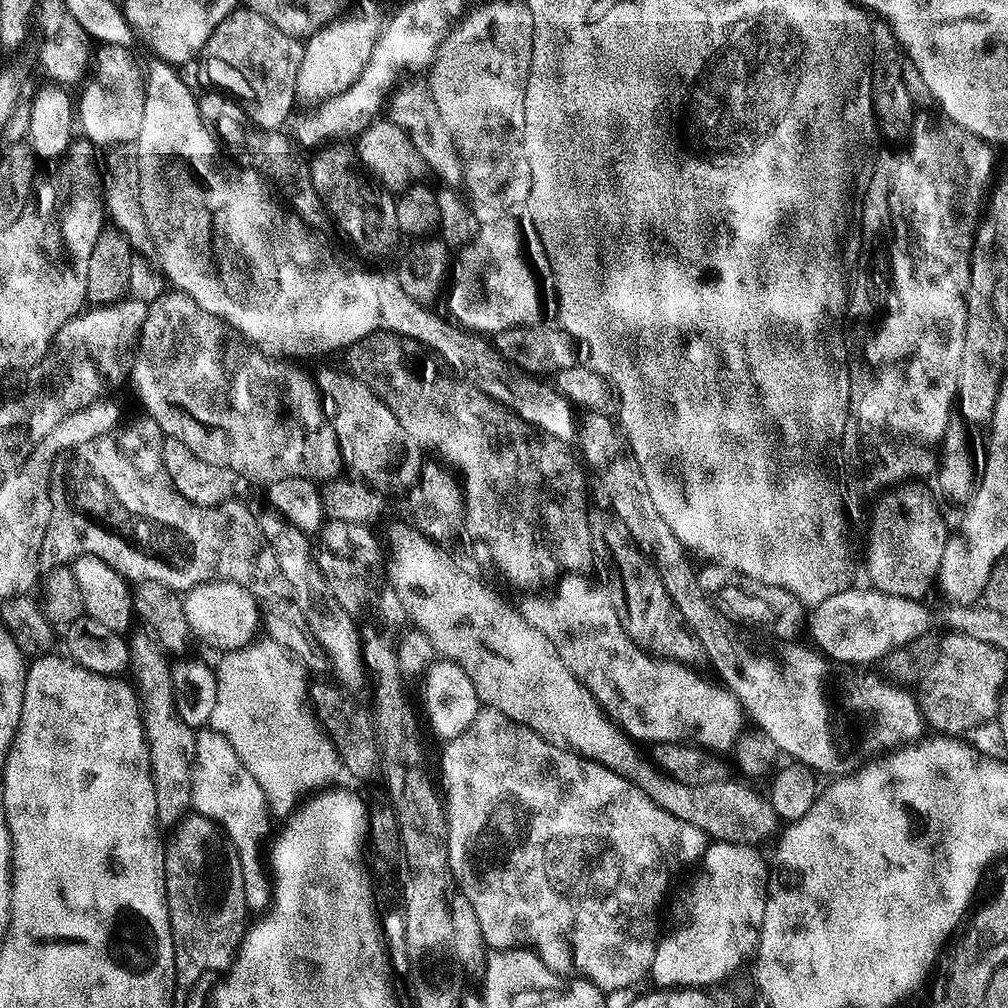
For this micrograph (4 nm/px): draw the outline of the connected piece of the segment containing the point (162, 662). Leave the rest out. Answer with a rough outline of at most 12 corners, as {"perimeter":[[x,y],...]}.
{"perimeter":[[128,640],[156,819],[192,808],[193,729],[176,709],[169,657]]}

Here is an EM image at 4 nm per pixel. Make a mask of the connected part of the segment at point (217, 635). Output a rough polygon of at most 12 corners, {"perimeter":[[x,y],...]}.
{"perimeter":[[229,580],[183,593],[188,631],[225,653],[257,639],[256,597]]}

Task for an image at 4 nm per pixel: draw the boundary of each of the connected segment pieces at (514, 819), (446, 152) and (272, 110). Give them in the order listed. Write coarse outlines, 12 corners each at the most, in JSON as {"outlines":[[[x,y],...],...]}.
{"outlines":[[[481,707],[443,747],[489,949],[652,971],[698,826]],[[423,79],[397,83],[386,119],[425,165],[459,181],[462,165]],[[237,6],[202,53],[257,128],[297,107],[303,43]]]}

